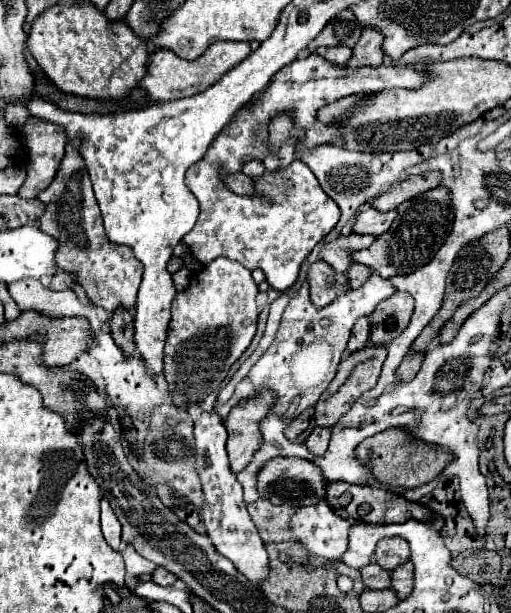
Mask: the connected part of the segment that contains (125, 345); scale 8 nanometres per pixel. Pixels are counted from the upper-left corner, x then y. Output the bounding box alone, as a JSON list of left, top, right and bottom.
[108,309,136,353]

